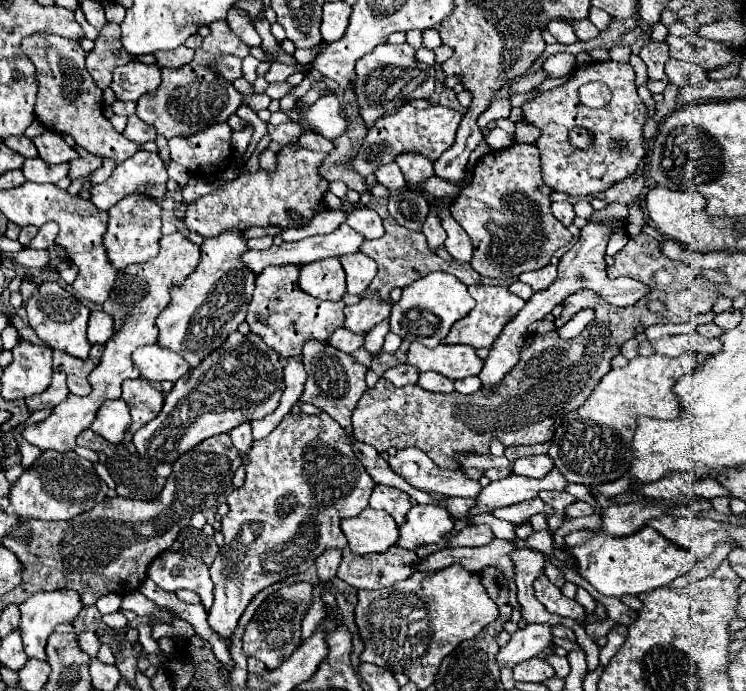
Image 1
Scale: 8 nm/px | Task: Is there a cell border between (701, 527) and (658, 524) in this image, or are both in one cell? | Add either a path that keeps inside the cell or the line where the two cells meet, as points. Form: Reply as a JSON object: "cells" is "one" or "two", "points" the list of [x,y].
{"cells":"one","points":[[680,532]]}

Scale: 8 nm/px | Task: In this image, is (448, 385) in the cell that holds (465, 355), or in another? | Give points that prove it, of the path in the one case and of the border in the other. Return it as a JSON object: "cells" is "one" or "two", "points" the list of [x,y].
{"cells":"two","points":[[419,373],[434,371],[443,374],[444,376],[446,376],[446,378],[449,378],[450,380],[454,381]]}

